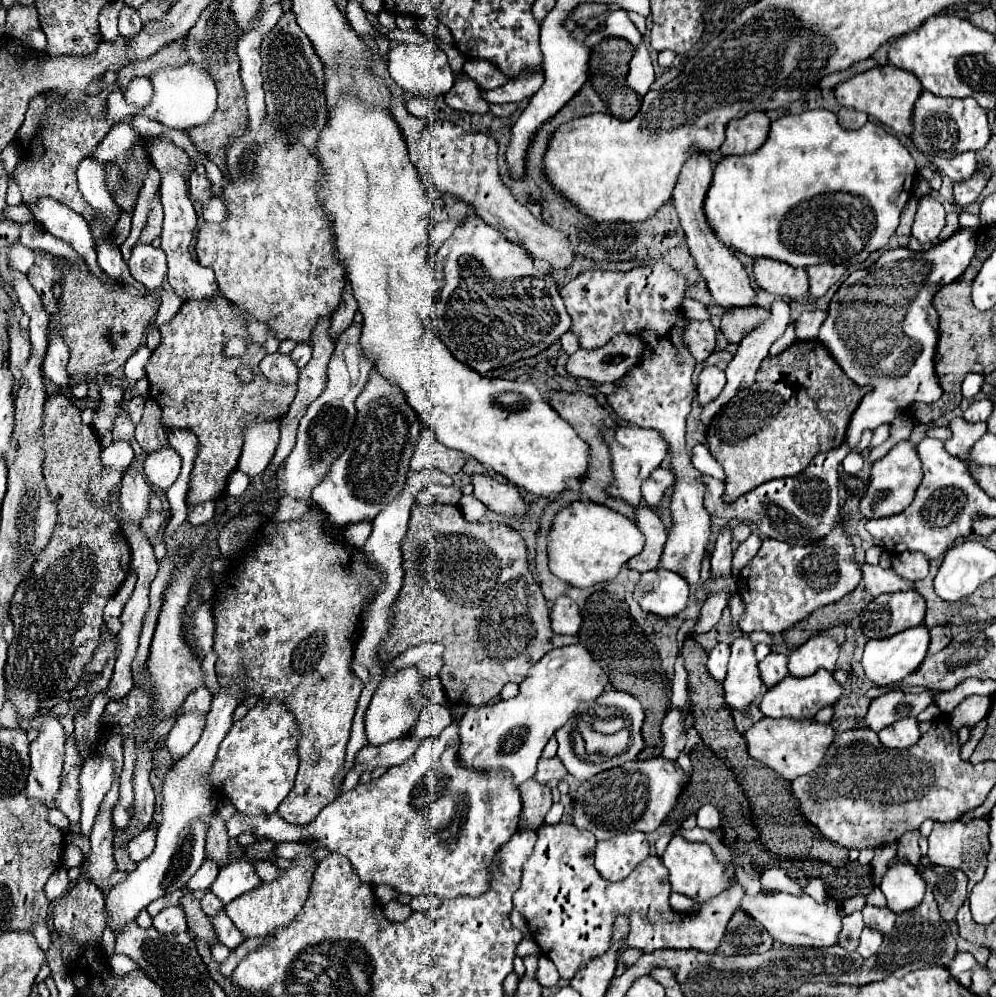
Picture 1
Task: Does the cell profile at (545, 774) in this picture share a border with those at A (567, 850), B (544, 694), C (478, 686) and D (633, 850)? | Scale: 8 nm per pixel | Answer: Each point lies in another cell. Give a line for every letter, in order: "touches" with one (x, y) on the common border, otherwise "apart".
A: apart
B: touches (536, 767)
C: apart
D: apart

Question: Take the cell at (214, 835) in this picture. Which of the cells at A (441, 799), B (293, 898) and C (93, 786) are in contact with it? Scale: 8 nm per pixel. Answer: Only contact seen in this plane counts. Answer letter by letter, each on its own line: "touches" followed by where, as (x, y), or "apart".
A: touches (226, 830)
B: apart
C: apart

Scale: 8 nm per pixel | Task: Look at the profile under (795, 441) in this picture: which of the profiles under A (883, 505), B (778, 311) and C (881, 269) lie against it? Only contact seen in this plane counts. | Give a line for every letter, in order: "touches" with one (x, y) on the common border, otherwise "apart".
A: apart
B: touches (737, 393)
C: touches (851, 380)

